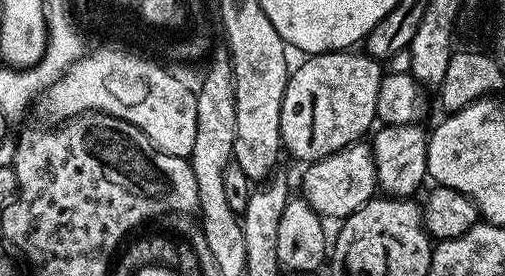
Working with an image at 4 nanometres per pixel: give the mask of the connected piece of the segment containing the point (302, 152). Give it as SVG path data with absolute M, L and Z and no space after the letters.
M335 51L333 53L315 53L305 58L306 62L302 66L295 68L290 75L290 81L286 84L284 91L284 103L280 107L280 135L282 136L282 148L286 153L290 152L296 160L301 163L309 163L311 161L319 161L328 155L332 155L336 151L340 151L344 147L361 142L366 132L371 132L370 124L376 121L376 91L380 91L380 83L384 76L383 62L371 57L365 51Z

